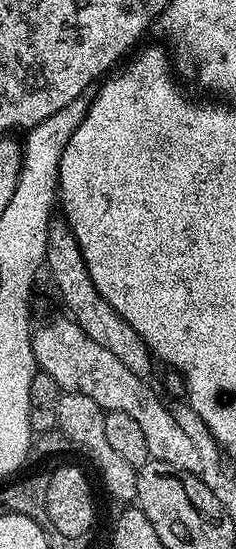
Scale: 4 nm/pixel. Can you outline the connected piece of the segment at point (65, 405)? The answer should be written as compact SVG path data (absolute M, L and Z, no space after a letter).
M63 393L60 404L56 406L56 419L58 428L68 437L73 448L80 454L86 453L86 457L98 468L102 476L102 485L118 501L122 503L133 502L136 498L137 468L132 463L127 463L120 454L108 444L104 435L104 419L107 410L96 403L96 399L88 399L88 395L79 393Z

